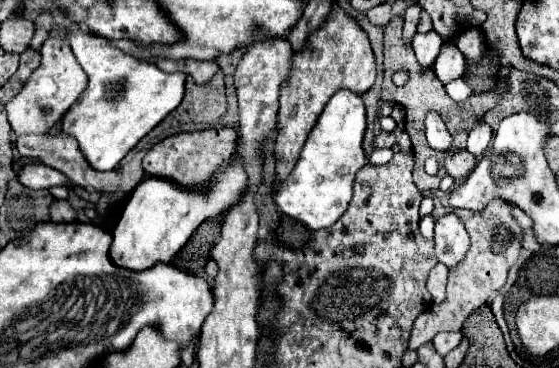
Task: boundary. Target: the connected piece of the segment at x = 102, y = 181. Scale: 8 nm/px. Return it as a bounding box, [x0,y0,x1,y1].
[16,132,120,192]

